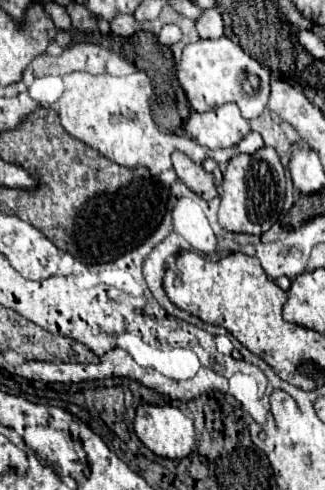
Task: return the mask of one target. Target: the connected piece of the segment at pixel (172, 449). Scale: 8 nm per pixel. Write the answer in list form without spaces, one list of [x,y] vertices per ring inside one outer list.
[[[149,404],[139,406],[135,416],[135,434],[153,454],[161,458],[181,460],[181,458],[187,458],[195,450],[193,420],[175,406],[149,406]]]

